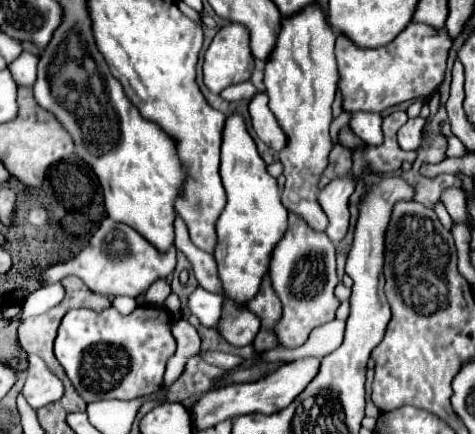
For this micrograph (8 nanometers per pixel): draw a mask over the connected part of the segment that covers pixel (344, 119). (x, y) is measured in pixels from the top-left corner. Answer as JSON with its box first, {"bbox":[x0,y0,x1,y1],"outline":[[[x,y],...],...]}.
{"bbox":[330,111,350,145],"outline":[[[343,111],[339,117],[335,118],[330,126],[330,137],[332,141],[332,145],[336,145],[338,142],[338,131],[346,126],[350,121],[350,113]]]}

